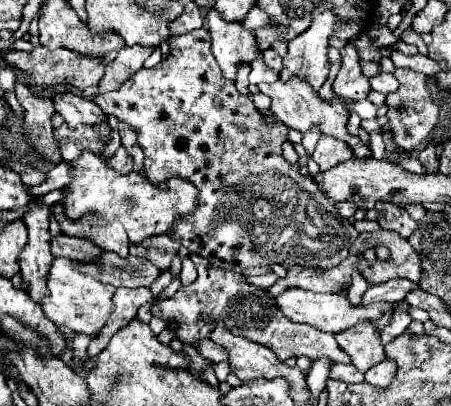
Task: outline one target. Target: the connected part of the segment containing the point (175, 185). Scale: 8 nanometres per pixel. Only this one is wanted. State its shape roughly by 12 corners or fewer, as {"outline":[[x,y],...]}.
{"outline":[[89,150],[71,160],[67,220],[117,218],[139,244],[197,204],[195,186],[107,172]]}

